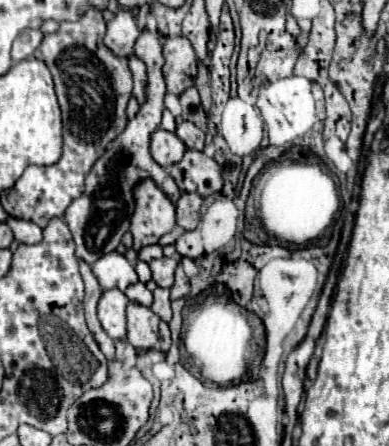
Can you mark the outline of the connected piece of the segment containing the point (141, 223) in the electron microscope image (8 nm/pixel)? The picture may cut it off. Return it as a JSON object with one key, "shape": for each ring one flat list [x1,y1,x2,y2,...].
{"shape":[[141,179,135,185,135,213,129,231,133,233,133,249,157,245,159,237,175,227,175,205,155,187,153,179]]}

